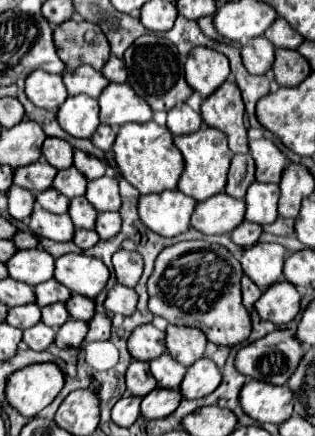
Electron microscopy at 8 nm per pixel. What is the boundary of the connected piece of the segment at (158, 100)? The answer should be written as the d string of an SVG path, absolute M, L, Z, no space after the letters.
M156 33L138 37L138 41L134 41L134 45L130 45L130 49L124 53L128 83L138 97L150 103L152 111L170 111L174 105L184 103L192 95L192 89L184 79L184 61L186 57L182 57L172 43Z

